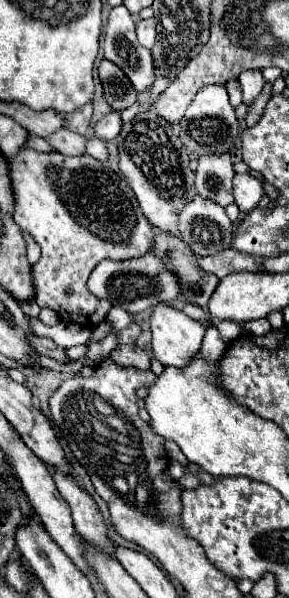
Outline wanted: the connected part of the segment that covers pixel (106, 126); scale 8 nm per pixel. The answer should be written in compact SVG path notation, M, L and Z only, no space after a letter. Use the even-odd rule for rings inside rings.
M110 111L108 115L104 115L96 127L94 127L94 133L96 137L104 139L104 141L112 141L122 129L122 119L120 119L120 111Z

